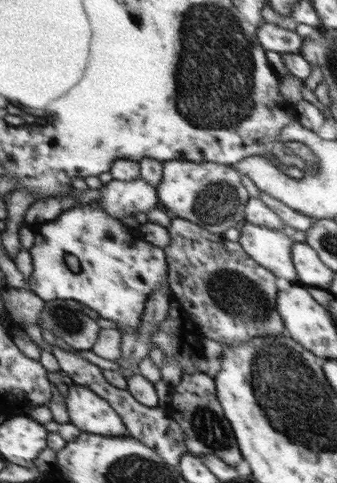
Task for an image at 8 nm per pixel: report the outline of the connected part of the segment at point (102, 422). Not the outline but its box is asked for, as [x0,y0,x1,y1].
[67,382,131,436]

